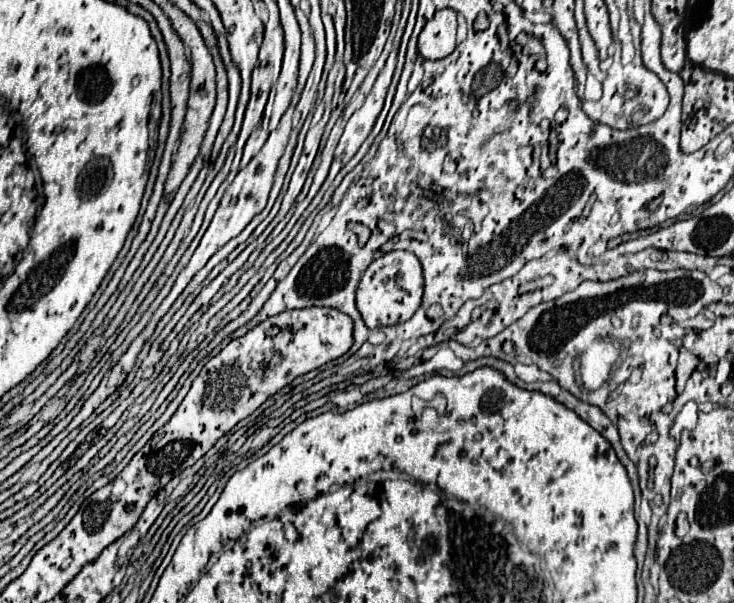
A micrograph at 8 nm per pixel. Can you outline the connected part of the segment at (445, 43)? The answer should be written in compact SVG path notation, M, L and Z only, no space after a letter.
M452 8L438 10L426 22L418 36L418 52L424 60L442 60L456 48L456 12Z

